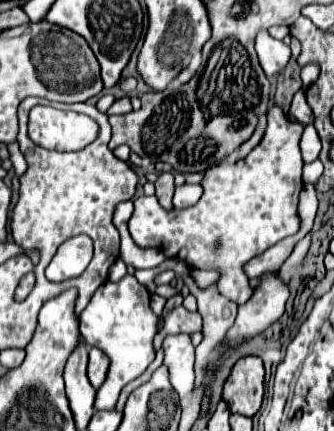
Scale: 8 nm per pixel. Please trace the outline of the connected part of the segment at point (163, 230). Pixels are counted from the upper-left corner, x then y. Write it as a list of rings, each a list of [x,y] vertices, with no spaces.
[[[273,106],[269,110],[267,120],[269,124],[263,140],[243,160],[237,160],[233,164],[219,162],[217,166],[211,166],[211,170],[203,172],[203,180],[201,180],[203,196],[195,206],[183,208],[183,210],[177,210],[177,208],[165,210],[155,196],[141,196],[135,200],[135,212],[129,220],[131,238],[139,248],[157,248],[167,258],[181,258],[183,262],[187,262],[189,268],[217,270],[219,294],[229,298],[231,302],[237,302],[239,306],[253,296],[253,288],[249,284],[249,278],[243,266],[251,258],[263,254],[269,246],[277,244],[285,236],[291,236],[299,230],[297,206],[303,187],[301,179],[303,158],[299,152],[299,140],[303,134],[303,124],[287,120],[279,106]]]

